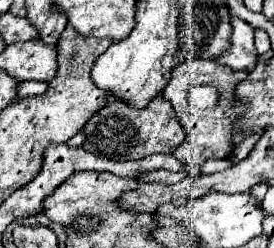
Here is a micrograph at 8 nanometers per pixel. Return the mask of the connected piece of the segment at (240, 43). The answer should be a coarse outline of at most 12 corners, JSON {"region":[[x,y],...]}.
{"region":[[232,17],[232,47],[216,57],[228,67],[254,69],[254,27]]}

